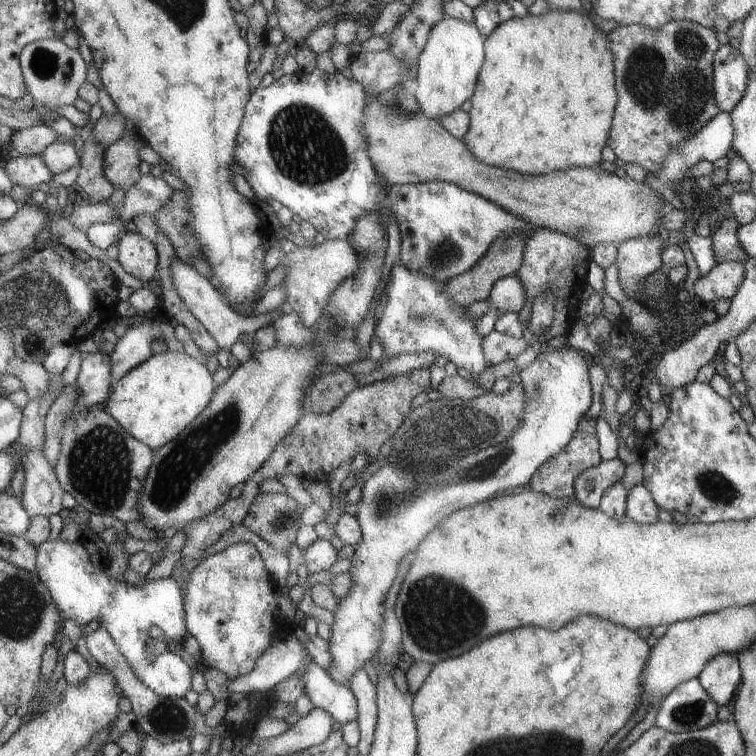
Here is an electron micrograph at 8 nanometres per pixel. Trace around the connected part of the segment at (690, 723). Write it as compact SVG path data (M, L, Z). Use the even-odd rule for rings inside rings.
M699 677L680 683L659 706L656 727L683 733L711 725L716 720L718 703L708 694Z

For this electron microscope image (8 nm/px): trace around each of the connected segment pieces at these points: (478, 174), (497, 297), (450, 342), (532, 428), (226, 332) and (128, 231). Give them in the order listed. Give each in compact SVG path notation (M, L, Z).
M392 87L379 95L368 95L367 104L370 108L370 122L364 122L366 126L364 130L368 130L368 142L372 142L370 160L388 186L448 181L463 187L466 191L491 199L498 206L524 217L535 227L548 227L568 236L578 235L588 248L603 242L615 242L619 246L620 243L636 237L655 237L664 232L659 230L663 214L669 212L674 205L679 205L678 202L669 202L659 192L641 182L633 181L628 177L624 180L620 179L616 174L601 167L576 166L543 175L529 175L480 162L463 139L457 139L443 123L436 119L429 119L423 113L423 108L415 97L414 91Z
M510 275L497 280L487 298L490 309L497 309L500 315L518 313L523 307L525 291L516 275Z
M400 263L391 268L390 279L388 303L375 326L375 335L383 347L384 357L433 350L437 352L437 356L446 356L458 368L468 370L474 378L482 374L488 362L481 347L483 336L474 333L477 320L473 322L464 318L467 308L455 306L446 294L446 286Z
M547 347L530 366L518 373L519 384L527 395L527 405L522 425L506 442L469 454L452 464L452 468L424 476L420 474L416 478L418 484L409 483L411 474L393 463L392 457L388 460L383 457L384 464L361 488L356 518L362 536L350 557L352 584L333 612L331 636L327 639L331 663L326 672L334 682L349 686L354 673L366 664L366 660L378 654L383 640L386 598L395 578L399 576L399 566L404 557L414 554L418 544L438 526L438 522L458 508L487 501L508 488L528 487L530 478L539 470L539 466L574 438L582 416L593 403L588 360L570 348Z
M177 258L171 262L171 275L174 286L186 303L186 306L192 311L192 314L208 329L208 332L216 339L219 350L229 348L239 340L242 334L251 334L258 329L274 323L283 312L275 309L266 314L253 316L243 316L233 312L229 304L222 302L220 294L216 291L210 280L197 273L195 267L187 265L182 259Z
M130 227L123 230L116 244L119 247L117 261L128 274L145 284L148 284L148 280L153 280L156 264L159 264L159 254L156 254L156 247L151 239L144 238Z

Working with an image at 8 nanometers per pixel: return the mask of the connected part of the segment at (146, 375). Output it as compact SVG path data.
M168 350L150 355L129 370L114 384L104 406L124 430L155 451L178 437L207 408L214 392L212 374L206 365L186 352Z

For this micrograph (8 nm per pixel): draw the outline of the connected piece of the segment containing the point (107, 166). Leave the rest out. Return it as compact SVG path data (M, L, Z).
M136 130L124 134L118 142L114 141L107 149L103 160L104 170L114 188L125 192L141 179L139 169L138 144L143 141Z

